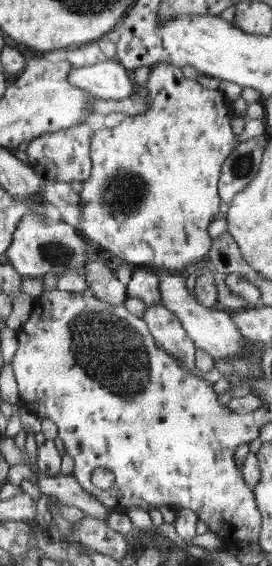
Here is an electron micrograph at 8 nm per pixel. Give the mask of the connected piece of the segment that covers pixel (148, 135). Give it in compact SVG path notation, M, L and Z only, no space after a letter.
M165 61L151 65L151 77L149 77L145 89L148 93L147 102L149 102L149 109L145 113L139 113L134 117L125 117L118 126L111 130L107 128L97 129L95 135L93 135L93 142L91 142L93 172L91 172L89 179L83 182L79 194L82 200L82 217L80 218L78 231L83 237L96 242L102 249L115 257L119 257L126 263L149 264L171 272L181 271L191 265L200 263L201 257L208 255L211 250L213 240L209 237L207 227L211 225L215 215L219 215L219 209L221 209L222 200L219 193L219 180L221 180L221 174L223 173L223 164L225 164L229 154L239 146L236 139L237 133L233 128L233 117L235 117L233 100L227 99L227 95L218 88L207 89L196 79L187 79L180 67L173 63L165 63Z

